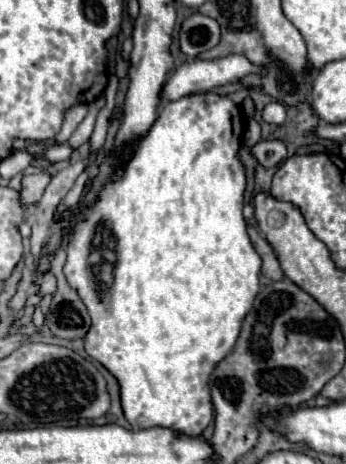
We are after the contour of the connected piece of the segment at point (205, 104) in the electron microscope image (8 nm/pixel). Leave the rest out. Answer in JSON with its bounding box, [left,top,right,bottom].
[63,93,261,437]

